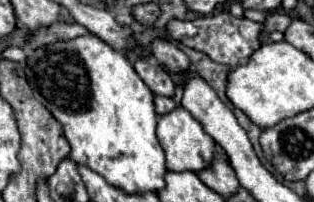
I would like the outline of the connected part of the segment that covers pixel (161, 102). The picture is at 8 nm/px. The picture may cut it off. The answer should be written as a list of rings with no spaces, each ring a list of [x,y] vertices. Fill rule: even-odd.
[[[155,95],[155,111],[157,111],[159,115],[169,113],[169,111],[173,111],[173,109],[175,109],[175,101],[173,101],[173,99],[167,99],[167,97],[163,97],[163,95]]]

